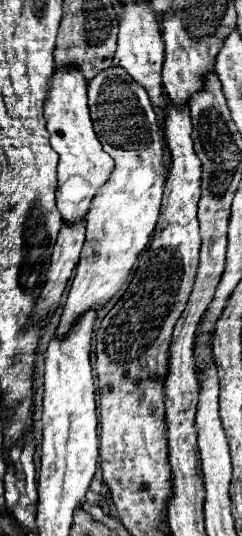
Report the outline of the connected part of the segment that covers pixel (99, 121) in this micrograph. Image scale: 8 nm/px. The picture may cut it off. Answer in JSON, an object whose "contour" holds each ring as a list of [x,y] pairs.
{"contour":[[[111,65],[103,71],[99,71],[87,85],[89,91],[89,109],[91,109],[91,121],[97,133],[99,143],[103,145],[103,151],[115,161],[115,167],[109,175],[109,179],[99,187],[95,197],[91,199],[85,223],[87,223],[87,239],[81,251],[81,259],[77,265],[77,273],[73,277],[67,303],[63,307],[59,329],[61,335],[69,329],[69,325],[87,309],[97,307],[101,309],[125,283],[131,267],[135,265],[135,259],[143,247],[147,247],[149,237],[155,229],[161,197],[163,197],[163,183],[165,183],[165,141],[163,131],[157,121],[155,107],[147,95],[147,91],[121,67]]]}

